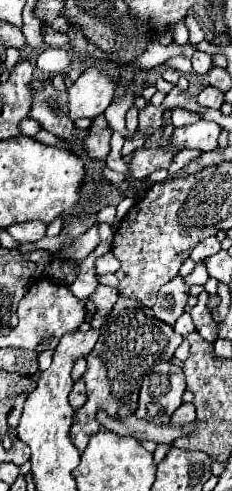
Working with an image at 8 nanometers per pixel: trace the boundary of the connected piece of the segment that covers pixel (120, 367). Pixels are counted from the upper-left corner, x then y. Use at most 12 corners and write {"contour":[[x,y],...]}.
{"contour":[[118,298],[86,356],[88,402],[70,438],[82,452],[96,412],[134,414],[144,374],[182,336]]}

